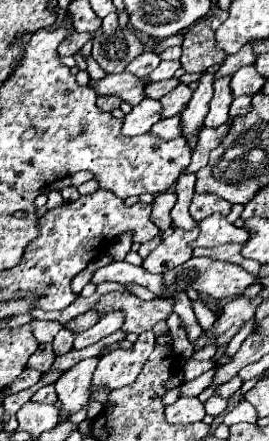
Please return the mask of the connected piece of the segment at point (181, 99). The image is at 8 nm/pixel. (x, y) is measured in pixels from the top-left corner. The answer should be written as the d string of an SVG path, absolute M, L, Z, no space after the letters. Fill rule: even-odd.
M180 82L172 92L168 92L166 96L160 98L160 102L162 102L162 118L170 118L170 116L180 114L186 108L186 104L190 102L190 98L192 98L190 86Z

